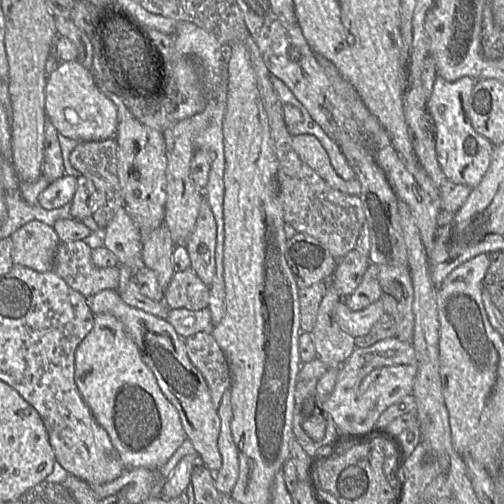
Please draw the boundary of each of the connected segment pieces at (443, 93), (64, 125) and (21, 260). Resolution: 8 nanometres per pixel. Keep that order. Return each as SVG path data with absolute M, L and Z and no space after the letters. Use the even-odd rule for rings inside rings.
M438 76L427 101L427 109L433 120L435 131L435 152L439 166L445 177L454 184L464 184L475 188L487 172L495 146L477 133L468 120L463 102L470 95L476 80L462 77L447 81Z
M61 61L48 75L45 113L58 133L72 140L100 142L114 138L117 131L118 115L115 104L99 90L93 73L78 61Z
M31 220L10 237L14 265L45 273L53 270L53 260L60 240L53 227Z

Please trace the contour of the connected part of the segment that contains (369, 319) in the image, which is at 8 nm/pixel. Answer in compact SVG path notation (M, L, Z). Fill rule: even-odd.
M342 299L335 308L339 326L354 338L364 336L385 315L381 300L361 311L352 311Z

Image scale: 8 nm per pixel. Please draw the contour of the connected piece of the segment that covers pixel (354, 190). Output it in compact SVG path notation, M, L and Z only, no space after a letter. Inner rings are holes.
M312 135L293 136L291 146L299 158L312 168L329 186L342 193L359 196L361 185L358 179L345 181L334 170L327 152Z

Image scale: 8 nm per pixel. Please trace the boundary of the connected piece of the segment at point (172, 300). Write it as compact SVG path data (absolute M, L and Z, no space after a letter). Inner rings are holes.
M192 269L176 272L164 290L163 302L169 309L201 310L208 306L209 287Z

